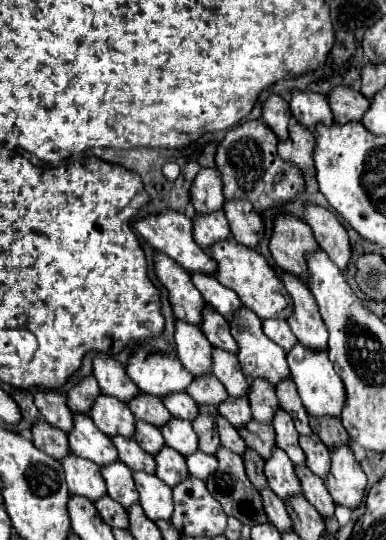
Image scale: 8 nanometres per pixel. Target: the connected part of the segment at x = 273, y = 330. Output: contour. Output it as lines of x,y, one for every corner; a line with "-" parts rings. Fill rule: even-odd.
268,319
262,323
264,327
264,333
276,343
280,345
284,351
290,351
298,341
296,337
292,335
290,327
288,327
288,321
278,321
278,319

